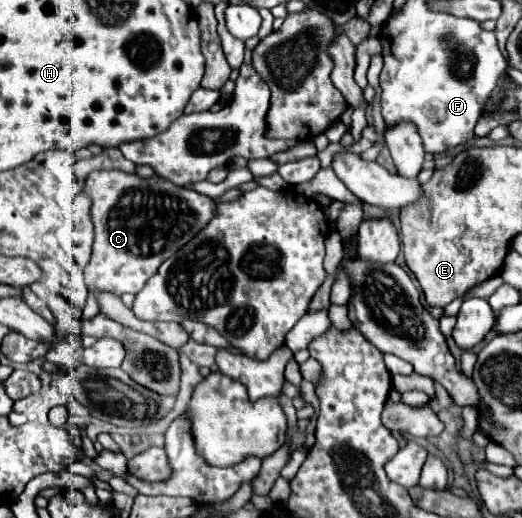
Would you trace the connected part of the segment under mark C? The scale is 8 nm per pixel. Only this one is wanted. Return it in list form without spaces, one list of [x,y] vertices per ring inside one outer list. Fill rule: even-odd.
[[[92,171],[84,189],[92,197],[94,247],[84,267],[86,285],[110,291],[114,295],[138,293],[158,267],[190,237],[194,237],[214,215],[216,203],[196,191],[184,189],[164,177],[142,179],[122,171]]]

